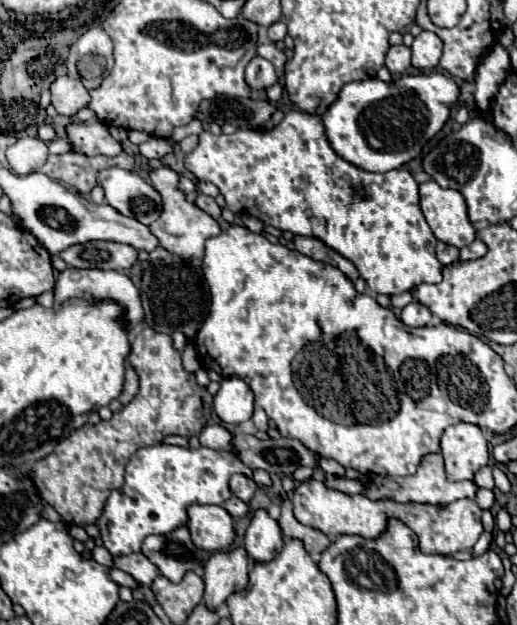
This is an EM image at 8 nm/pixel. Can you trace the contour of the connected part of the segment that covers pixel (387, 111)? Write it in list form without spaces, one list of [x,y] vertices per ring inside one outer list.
[[[439,71],[403,75],[389,83],[373,77],[345,85],[337,101],[323,113],[323,123],[339,157],[365,171],[385,173],[399,169],[421,153],[425,141],[443,129],[457,99],[459,85]]]

